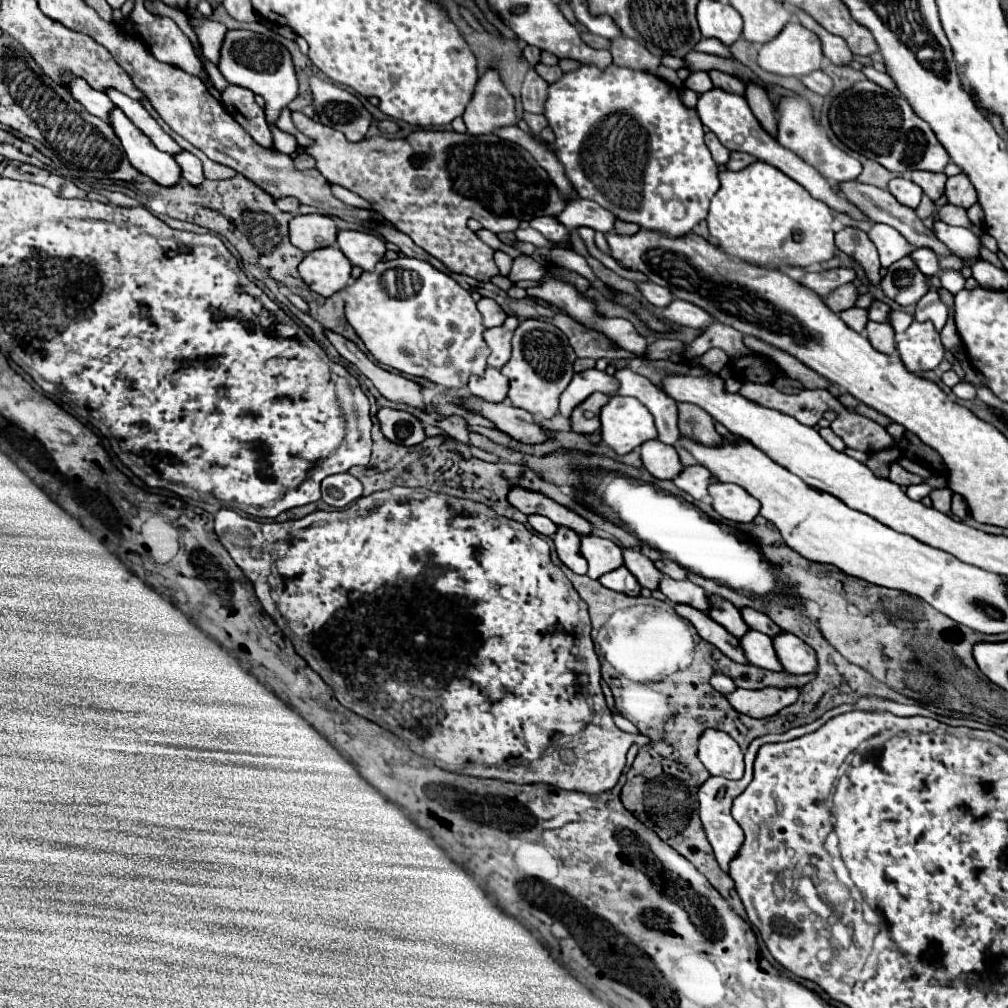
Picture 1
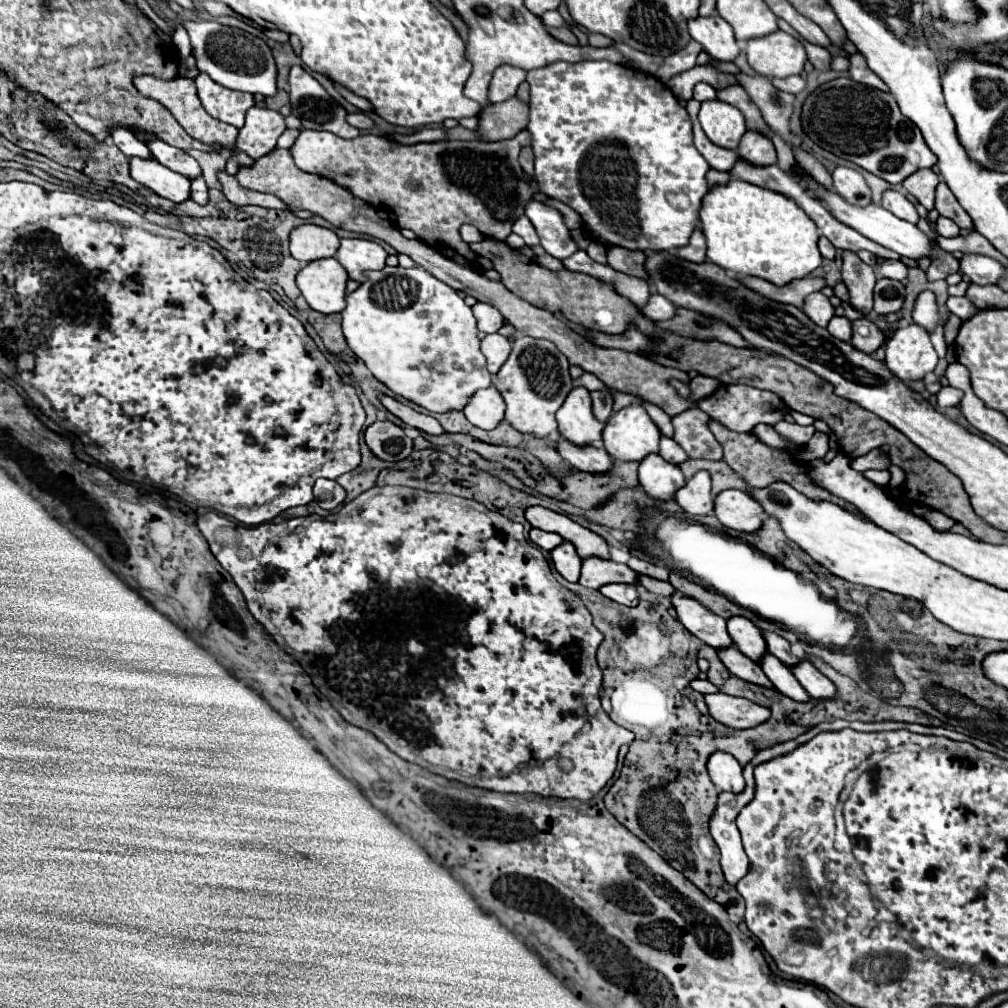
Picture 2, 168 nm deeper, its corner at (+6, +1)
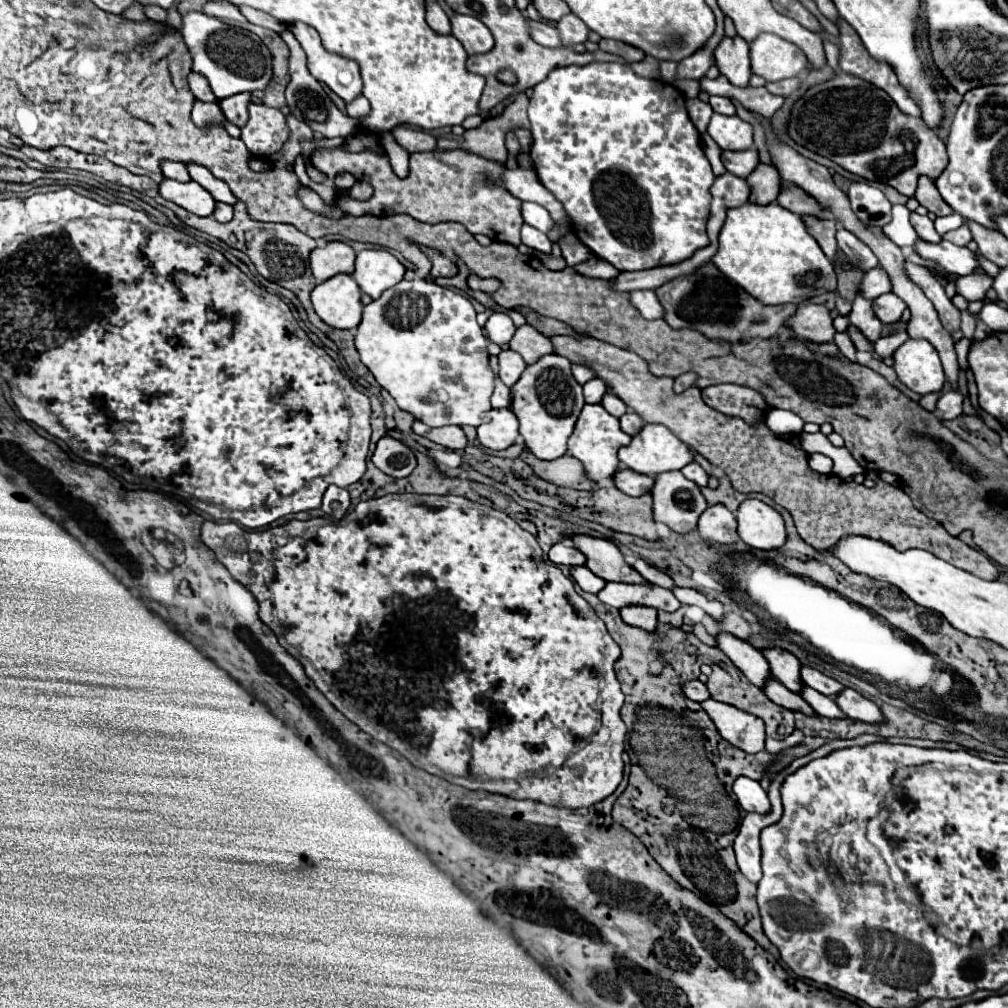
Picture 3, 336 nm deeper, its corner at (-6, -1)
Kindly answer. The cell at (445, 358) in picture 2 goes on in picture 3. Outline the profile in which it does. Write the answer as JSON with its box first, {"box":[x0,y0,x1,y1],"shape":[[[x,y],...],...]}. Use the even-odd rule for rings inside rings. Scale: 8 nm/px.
{"box":[355,280,493,428],"shape":[[[401,280],[397,286],[383,292],[379,300],[373,300],[363,308],[363,320],[355,330],[355,348],[361,354],[361,362],[369,368],[369,372],[375,376],[377,384],[385,388],[397,406],[409,414],[413,414],[415,420],[421,420],[423,424],[431,428],[439,426],[481,426],[485,420],[483,416],[491,410],[489,398],[493,392],[493,372],[489,366],[489,354],[487,354],[487,338],[477,324],[475,310],[471,302],[455,294],[449,288],[443,288],[433,282],[425,280]],[[401,294],[419,294],[427,300],[427,316],[417,326],[403,330],[395,328],[389,322],[387,308],[391,306],[391,300]]]}

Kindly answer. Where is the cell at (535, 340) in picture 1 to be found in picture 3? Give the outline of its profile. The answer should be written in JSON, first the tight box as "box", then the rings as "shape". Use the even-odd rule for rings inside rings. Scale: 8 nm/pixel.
{"box":[511,354,585,460],"shape":[[[547,354],[527,366],[519,382],[511,388],[511,410],[519,418],[519,434],[539,460],[555,460],[567,452],[567,440],[585,406],[581,386],[575,382],[569,366],[567,358]]]}

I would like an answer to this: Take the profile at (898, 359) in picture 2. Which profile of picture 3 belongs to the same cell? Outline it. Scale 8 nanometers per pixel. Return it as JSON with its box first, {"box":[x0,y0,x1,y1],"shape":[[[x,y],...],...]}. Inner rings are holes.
{"box":[893,338,945,396],"shape":[[[909,338],[893,354],[893,368],[897,378],[913,392],[925,396],[931,392],[941,392],[945,384],[943,366],[937,350],[925,340]]]}

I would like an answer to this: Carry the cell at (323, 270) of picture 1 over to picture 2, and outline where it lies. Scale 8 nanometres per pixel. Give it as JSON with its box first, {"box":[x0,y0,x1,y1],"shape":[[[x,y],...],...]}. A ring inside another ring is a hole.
{"box":[297,258,347,314],"shape":[[[335,258],[313,260],[297,274],[297,286],[309,306],[323,314],[341,312],[345,306],[347,270]]]}

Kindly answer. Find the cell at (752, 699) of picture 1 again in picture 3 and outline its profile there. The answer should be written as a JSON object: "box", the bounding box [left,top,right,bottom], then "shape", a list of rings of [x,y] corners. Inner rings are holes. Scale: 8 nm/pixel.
{"box":[701,698,765,754],"shape":[[[711,698],[701,702],[701,708],[713,720],[719,736],[731,746],[747,754],[765,750],[765,726],[759,718],[743,710],[735,710],[735,706],[715,702]]]}

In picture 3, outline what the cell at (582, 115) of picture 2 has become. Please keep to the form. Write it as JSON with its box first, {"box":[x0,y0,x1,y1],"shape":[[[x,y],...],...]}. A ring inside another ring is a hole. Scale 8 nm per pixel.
{"box":[529,62,715,272],"shape":[[[609,62],[609,64],[587,64],[587,66],[563,66],[555,68],[543,82],[539,82],[529,96],[529,120],[531,120],[531,162],[533,168],[541,180],[541,184],[563,204],[567,210],[567,216],[571,218],[571,226],[579,242],[583,242],[597,258],[613,264],[619,272],[627,270],[649,270],[657,266],[669,266],[679,264],[691,254],[695,254],[699,248],[705,248],[709,244],[707,238],[707,220],[709,220],[709,204],[711,194],[709,188],[715,182],[713,170],[709,160],[705,158],[701,144],[699,144],[699,132],[689,120],[689,114],[685,110],[683,96],[671,86],[661,80],[649,80],[637,76],[627,64]]]}

